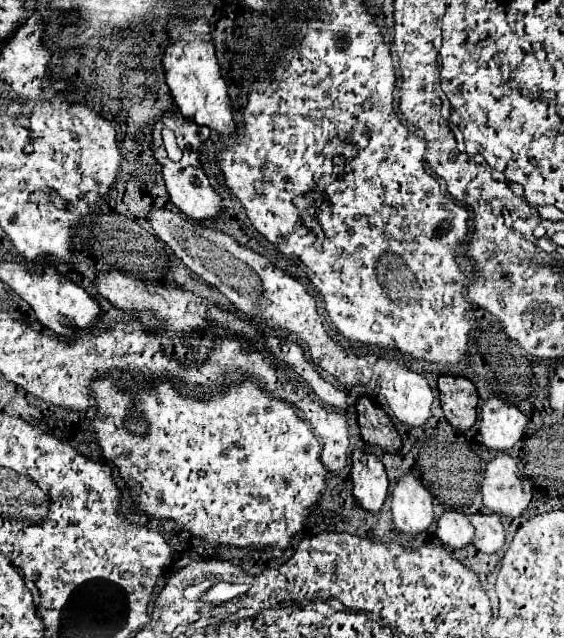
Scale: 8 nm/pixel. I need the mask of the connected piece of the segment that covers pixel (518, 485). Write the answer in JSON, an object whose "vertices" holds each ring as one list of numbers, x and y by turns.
{"vertices":[[496,456,486,466,482,498,490,512,518,518,532,500,532,480,518,470,514,458]]}

